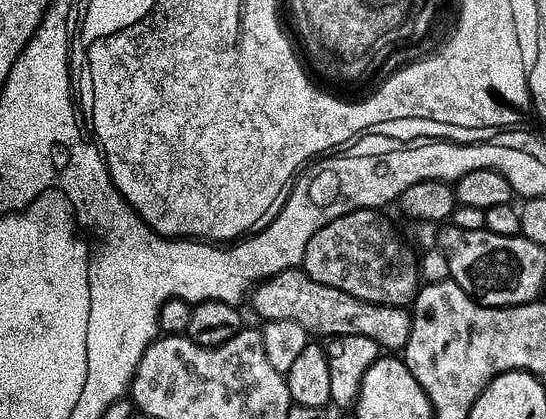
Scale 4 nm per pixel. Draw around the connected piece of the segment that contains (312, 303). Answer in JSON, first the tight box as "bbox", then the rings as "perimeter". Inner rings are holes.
{"bbox":[250,269,413,353],"perimeter":[[[300,269],[281,271],[273,279],[264,280],[251,292],[250,303],[251,299],[260,321],[294,322],[302,325],[302,329],[306,329],[312,337],[321,335],[324,339],[337,338],[336,340],[350,335],[370,337],[370,341],[374,341],[388,353],[403,352],[410,341],[413,316],[405,308],[379,307],[373,303],[358,301],[350,297],[350,293],[342,293],[342,289],[330,289],[326,285],[315,283]]]}

